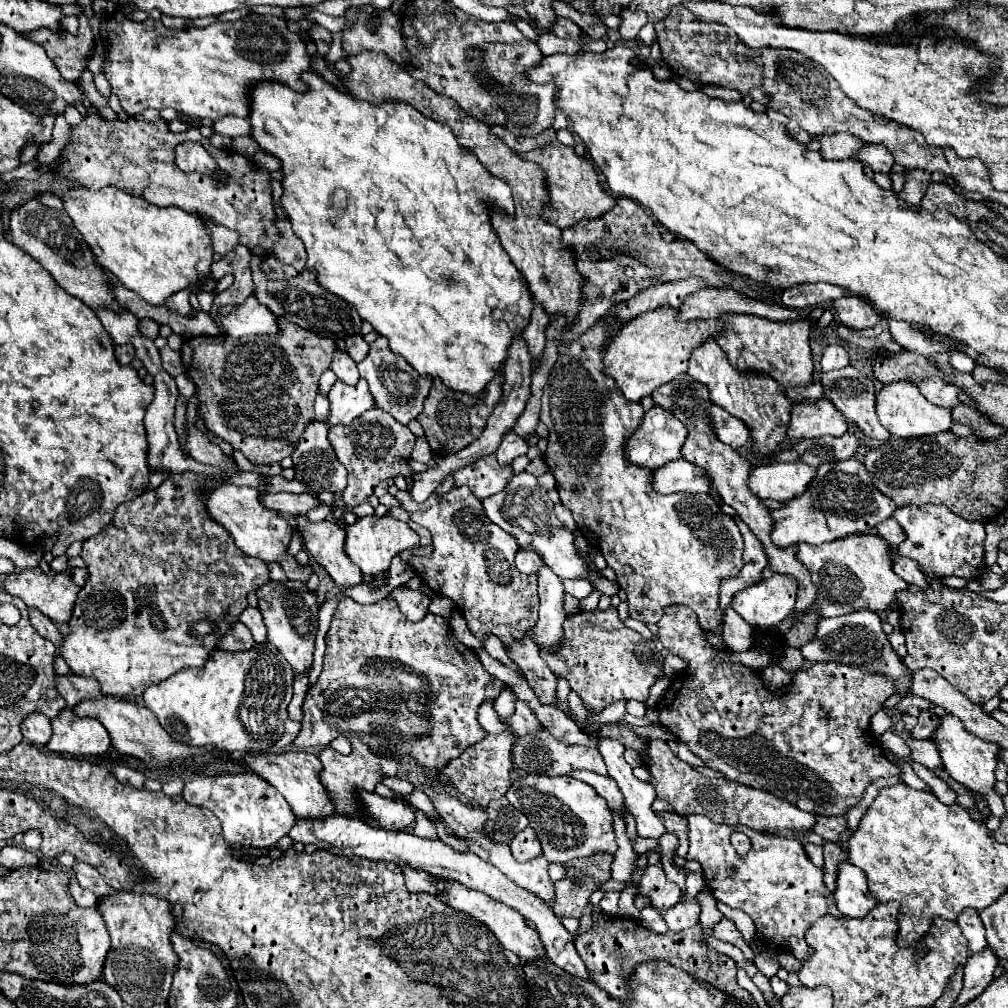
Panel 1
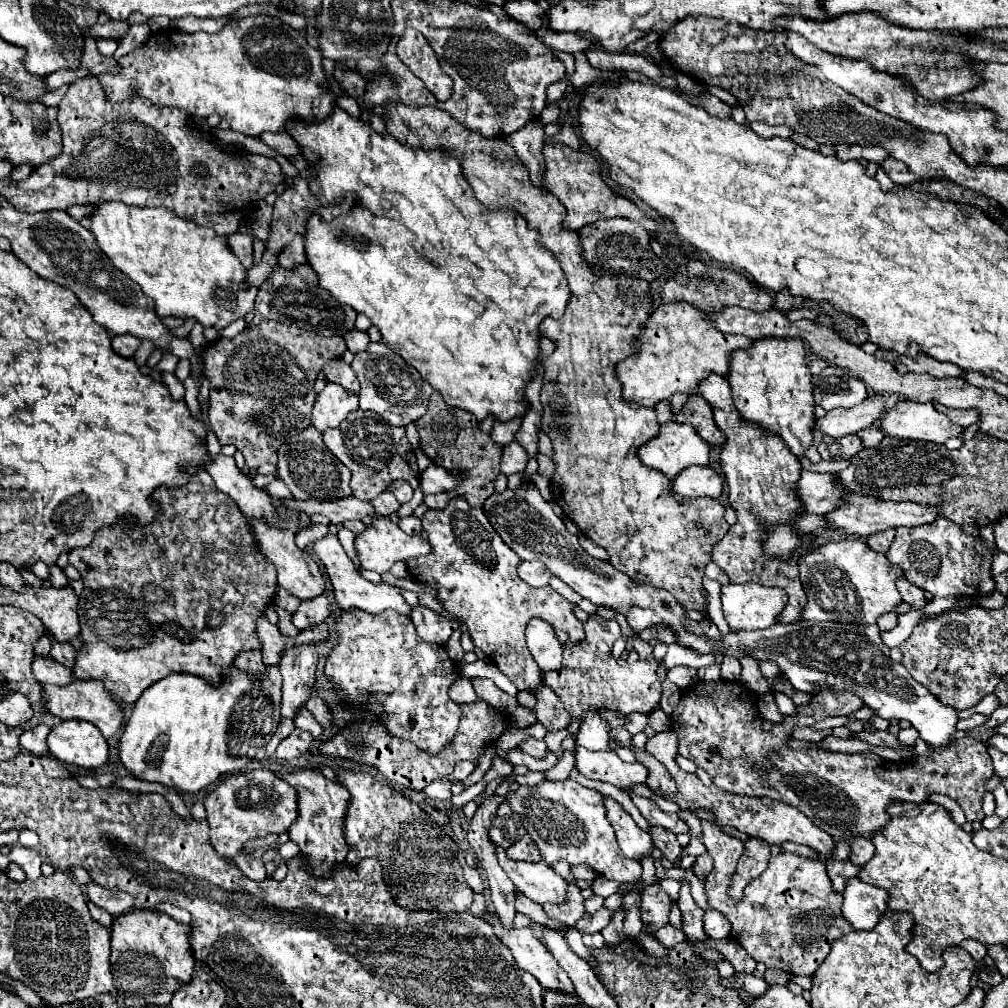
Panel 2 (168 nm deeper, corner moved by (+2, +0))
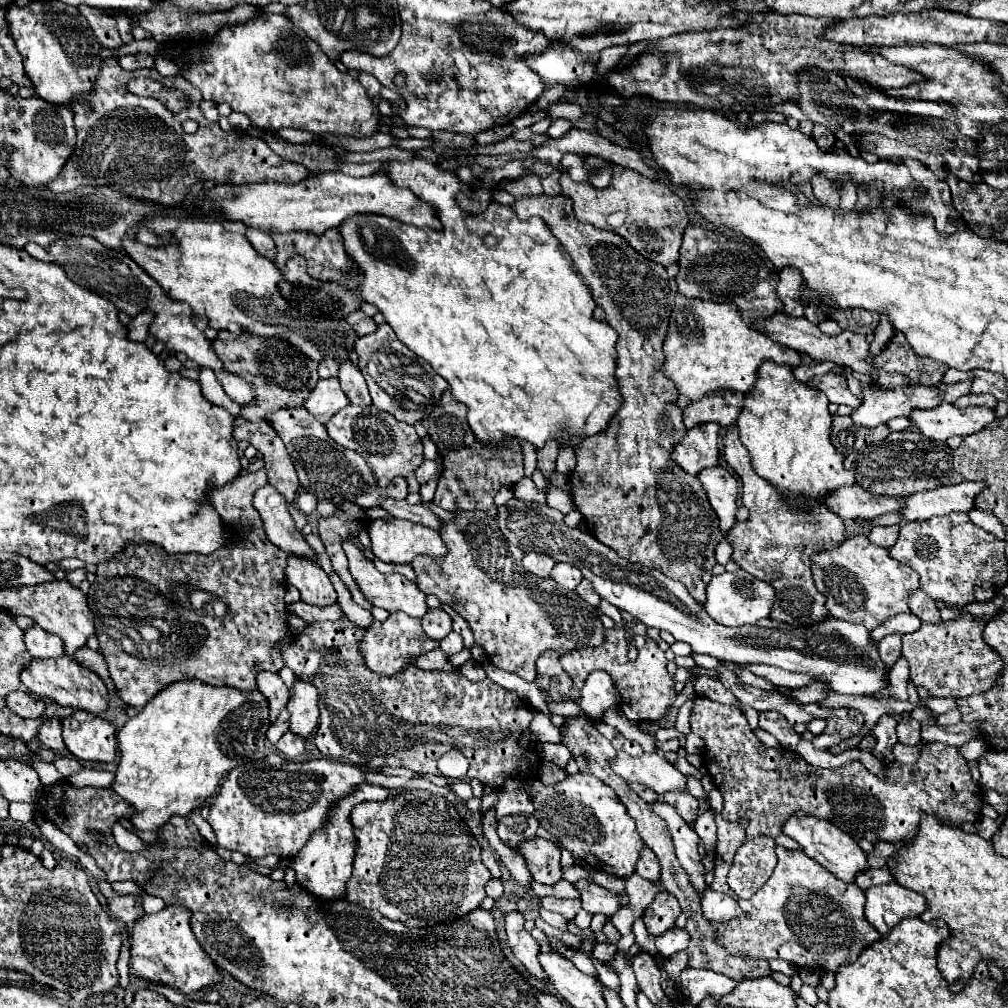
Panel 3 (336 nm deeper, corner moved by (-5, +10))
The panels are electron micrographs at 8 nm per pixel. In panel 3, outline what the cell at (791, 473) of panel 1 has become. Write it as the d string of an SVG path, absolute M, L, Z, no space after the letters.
M850 485L834 491L826 505L842 519L874 519L904 509L906 497L882 497L864 491L860 485Z

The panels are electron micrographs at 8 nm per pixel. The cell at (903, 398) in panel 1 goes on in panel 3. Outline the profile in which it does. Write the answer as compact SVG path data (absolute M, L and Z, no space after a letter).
M940 403L934 409L914 409L910 421L932 441L946 441L952 435L972 435L996 421L994 409L966 407L960 409L954 403Z

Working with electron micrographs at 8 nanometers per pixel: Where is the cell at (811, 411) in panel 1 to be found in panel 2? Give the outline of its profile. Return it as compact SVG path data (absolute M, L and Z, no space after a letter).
M869 393L869 397L851 409L839 407L829 411L825 417L815 419L815 431L821 431L823 435L829 437L843 437L843 435L853 435L865 427L869 427L873 421L881 417L881 413L889 407L893 407L897 401L901 401L897 395L887 395L887 393Z

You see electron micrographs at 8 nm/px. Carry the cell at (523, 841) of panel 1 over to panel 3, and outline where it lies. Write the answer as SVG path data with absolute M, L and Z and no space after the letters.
M530 839L518 847L528 863L532 879L544 885L556 885L562 879L560 849L548 839Z

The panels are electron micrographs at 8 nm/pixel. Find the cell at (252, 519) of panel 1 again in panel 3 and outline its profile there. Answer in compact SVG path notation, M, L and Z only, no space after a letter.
M288 557L286 567L288 581L300 591L300 599L308 605L334 605L336 603L336 591L328 579L328 575L322 571L322 567L314 565L308 559L302 557Z

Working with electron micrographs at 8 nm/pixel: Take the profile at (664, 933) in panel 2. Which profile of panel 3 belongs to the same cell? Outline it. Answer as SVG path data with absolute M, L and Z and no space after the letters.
M670 929L670 931L666 931L664 935L660 935L656 939L656 951L664 959L670 959L674 953L686 949L688 947L688 941L690 941L688 931L684 931L684 929Z

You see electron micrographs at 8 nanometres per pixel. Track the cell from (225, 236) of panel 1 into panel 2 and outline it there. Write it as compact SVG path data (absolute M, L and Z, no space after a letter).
M233 233L227 237L227 243L231 247L231 251L237 255L237 259L245 265L251 267L251 253L253 253L253 235L243 235L243 233Z

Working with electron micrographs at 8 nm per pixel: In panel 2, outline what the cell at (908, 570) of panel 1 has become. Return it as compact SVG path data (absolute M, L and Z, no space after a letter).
M901 577L897 581L897 589L899 589L903 601L909 603L909 605L913 605L913 609L923 609L925 607L925 591L921 587L915 587L905 577Z

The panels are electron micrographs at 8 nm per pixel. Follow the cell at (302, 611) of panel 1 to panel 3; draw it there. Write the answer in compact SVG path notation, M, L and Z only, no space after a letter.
M296 681L296 685L290 689L286 709L290 711L290 731L308 739L318 727L318 691L314 685Z

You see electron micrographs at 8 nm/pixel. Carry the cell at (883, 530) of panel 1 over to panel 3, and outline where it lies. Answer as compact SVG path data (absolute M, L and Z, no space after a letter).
M892 525L892 527L872 527L872 531L868 533L868 539L874 545L890 549L896 543L896 539L898 539L898 529L900 529L898 525Z

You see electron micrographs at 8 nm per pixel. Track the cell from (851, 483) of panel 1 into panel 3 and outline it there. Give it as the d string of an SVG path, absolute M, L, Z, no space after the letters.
M972 481L914 493L908 497L902 515L906 521L922 521L934 515L948 515L954 511L968 513L974 507L976 493L982 493L984 487L984 481Z

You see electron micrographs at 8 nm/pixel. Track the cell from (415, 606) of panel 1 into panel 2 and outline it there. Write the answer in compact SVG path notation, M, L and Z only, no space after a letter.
M415 605L411 609L411 621L417 629L417 635L429 643L441 643L445 645L451 637L451 633L459 627L457 621L449 621L449 619L441 619L435 611L423 607L423 605Z

